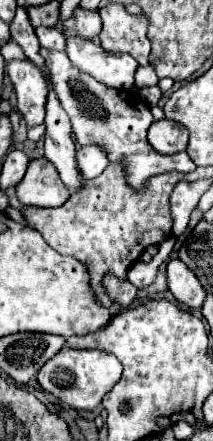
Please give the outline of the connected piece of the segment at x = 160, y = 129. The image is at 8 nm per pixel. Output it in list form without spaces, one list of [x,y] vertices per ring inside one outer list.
[[[161,119],[149,127],[147,139],[155,151],[159,151],[163,155],[173,155],[173,153],[185,151],[187,141],[189,141],[189,133],[177,121]]]

